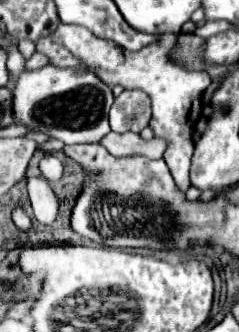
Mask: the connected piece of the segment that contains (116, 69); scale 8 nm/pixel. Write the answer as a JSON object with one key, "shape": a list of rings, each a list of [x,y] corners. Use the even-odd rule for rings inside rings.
{"shape":[[[60,25],[52,35],[38,41],[36,51],[46,55],[52,65],[56,67],[74,67],[74,69],[88,69],[94,71],[94,75],[104,81],[108,87],[122,85],[124,89],[142,89],[152,99],[152,119],[150,127],[154,129],[156,137],[168,139],[170,145],[166,149],[164,161],[170,167],[170,173],[176,181],[176,185],[186,191],[190,187],[190,159],[194,151],[192,141],[192,129],[200,117],[200,97],[212,83],[206,71],[186,71],[174,65],[168,59],[168,51],[176,45],[174,33],[162,33],[156,43],[150,43],[148,47],[140,51],[124,51],[122,47],[116,47],[116,43],[108,39],[100,39],[92,35],[86,27],[80,25]]]}

